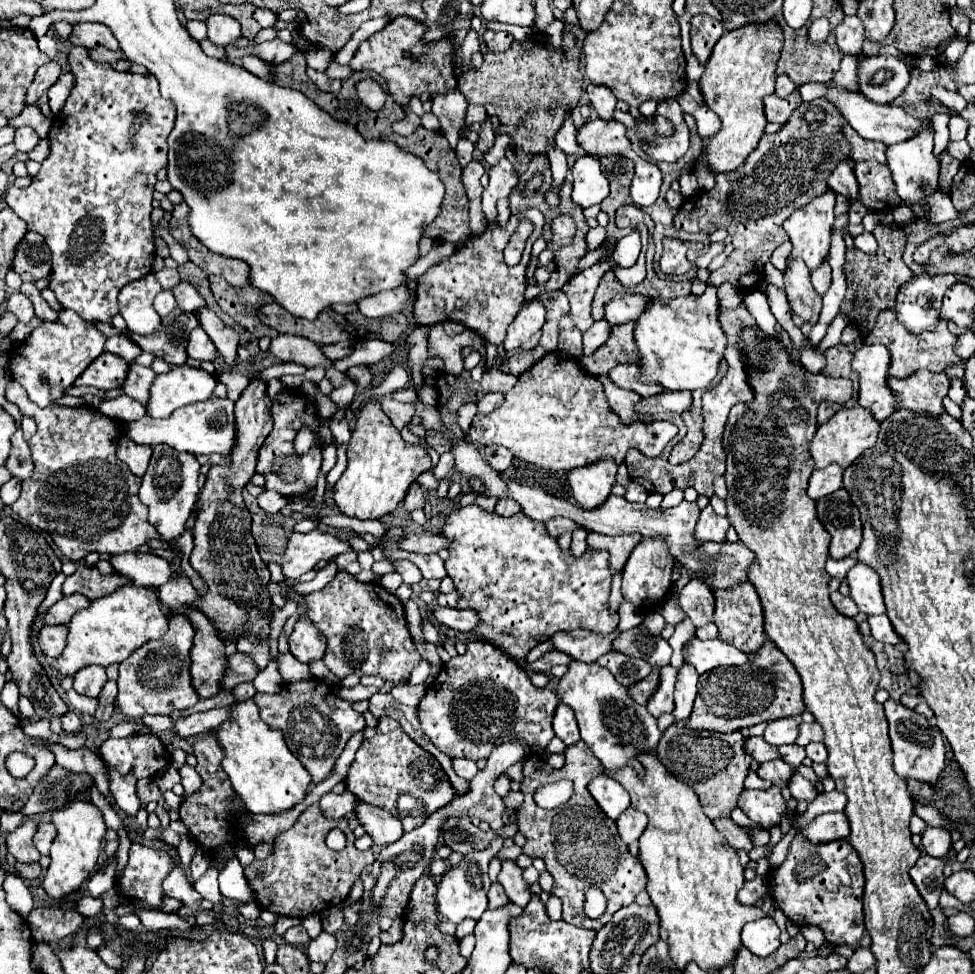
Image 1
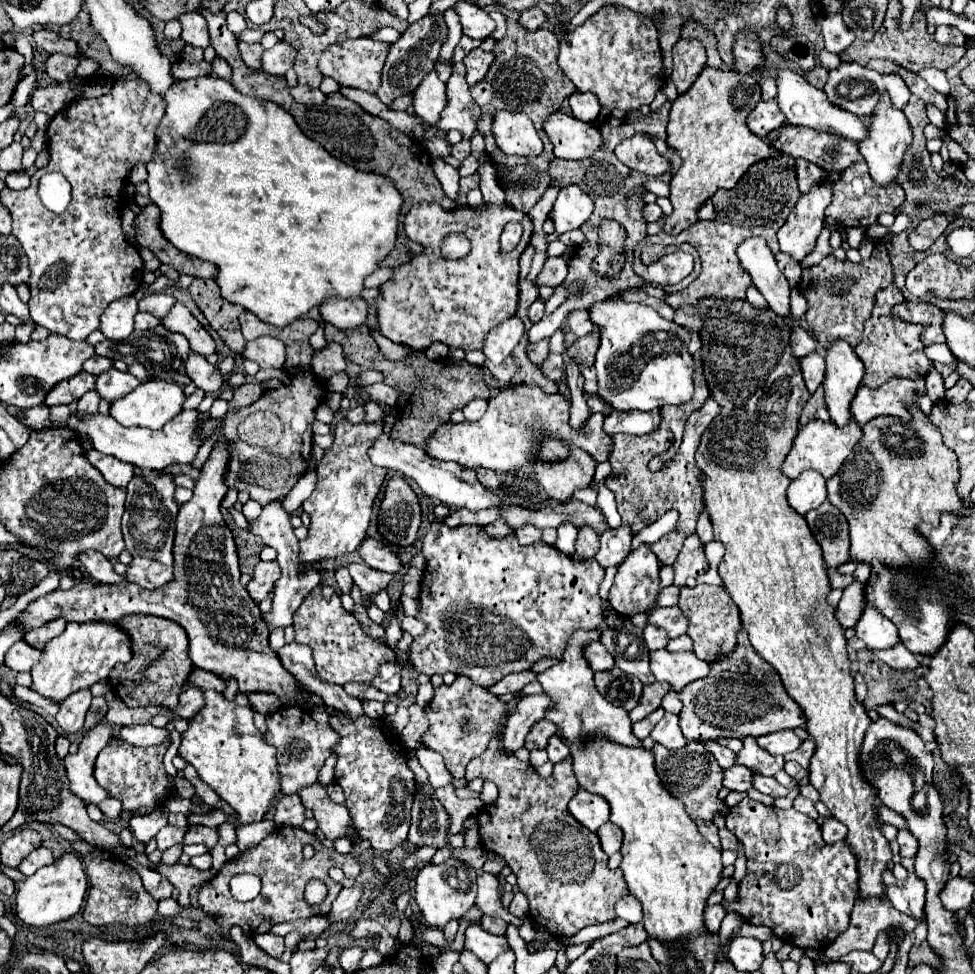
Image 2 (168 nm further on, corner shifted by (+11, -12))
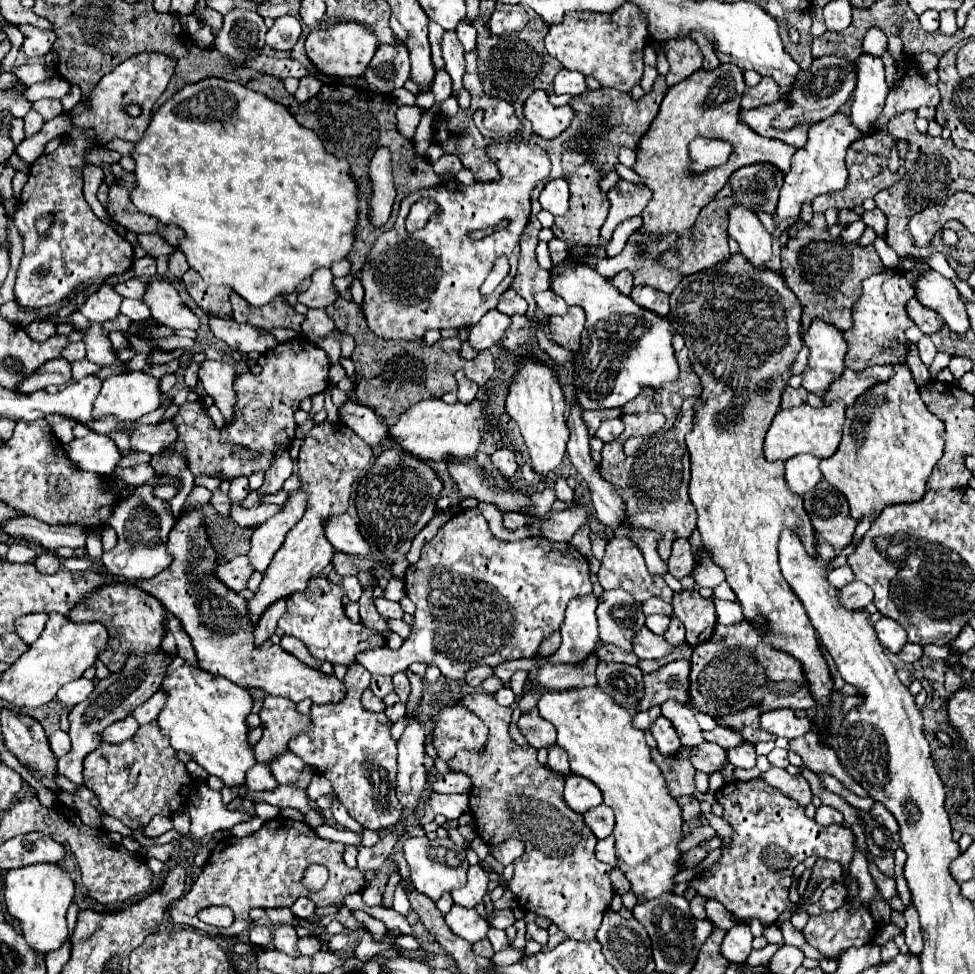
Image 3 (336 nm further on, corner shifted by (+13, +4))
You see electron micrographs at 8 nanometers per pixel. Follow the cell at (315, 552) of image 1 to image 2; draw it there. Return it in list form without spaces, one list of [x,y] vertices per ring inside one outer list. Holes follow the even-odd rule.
[[[259,562],[251,574],[251,582],[245,586],[249,594],[253,594],[253,600],[261,602],[271,590],[275,580],[279,578],[279,564],[275,562]]]

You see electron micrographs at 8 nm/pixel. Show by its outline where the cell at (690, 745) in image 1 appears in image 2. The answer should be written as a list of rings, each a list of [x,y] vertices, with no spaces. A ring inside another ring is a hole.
[[[689,742],[685,748],[677,752],[667,750],[661,744],[655,744],[653,754],[655,754],[655,768],[663,786],[671,792],[671,796],[679,798],[685,804],[687,814],[693,820],[713,820],[717,812],[725,814],[729,812],[727,804],[717,798],[717,792],[721,790],[721,768],[713,760],[713,756],[705,752],[701,742]]]

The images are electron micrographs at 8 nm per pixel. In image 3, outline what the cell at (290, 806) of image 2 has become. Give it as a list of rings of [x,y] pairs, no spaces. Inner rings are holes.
[[[255,764],[251,772],[247,772],[247,788],[249,790],[275,790],[279,782],[275,780],[273,772],[265,764]]]

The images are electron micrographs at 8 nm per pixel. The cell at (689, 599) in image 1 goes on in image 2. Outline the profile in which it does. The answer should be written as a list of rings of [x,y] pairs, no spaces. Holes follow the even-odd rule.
[[[677,606],[653,608],[647,616],[647,624],[663,628],[669,634],[669,638],[677,638],[687,632],[687,618],[683,616],[683,612]]]

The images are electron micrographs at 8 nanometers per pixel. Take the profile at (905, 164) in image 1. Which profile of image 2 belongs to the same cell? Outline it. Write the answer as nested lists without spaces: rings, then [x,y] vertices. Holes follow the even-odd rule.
[[[881,96],[881,100],[877,102],[877,108],[873,110],[873,116],[871,116],[871,122],[867,124],[867,128],[869,128],[869,136],[865,136],[865,140],[861,140],[861,144],[857,144],[859,152],[865,158],[873,180],[881,186],[887,186],[891,180],[897,178],[903,154],[909,150],[911,126],[907,122],[905,114],[889,104],[889,96]]]

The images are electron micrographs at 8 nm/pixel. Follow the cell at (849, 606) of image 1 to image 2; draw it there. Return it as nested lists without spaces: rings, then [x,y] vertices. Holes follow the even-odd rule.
[[[853,582],[845,588],[839,606],[837,606],[837,620],[839,624],[847,628],[855,628],[857,620],[861,618],[861,612],[865,610],[865,598],[863,598],[863,584]]]

